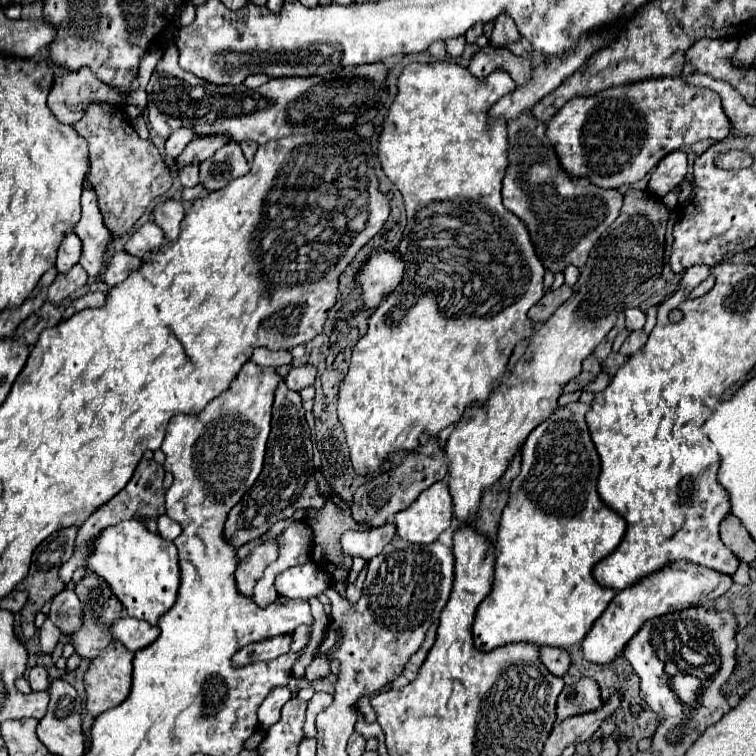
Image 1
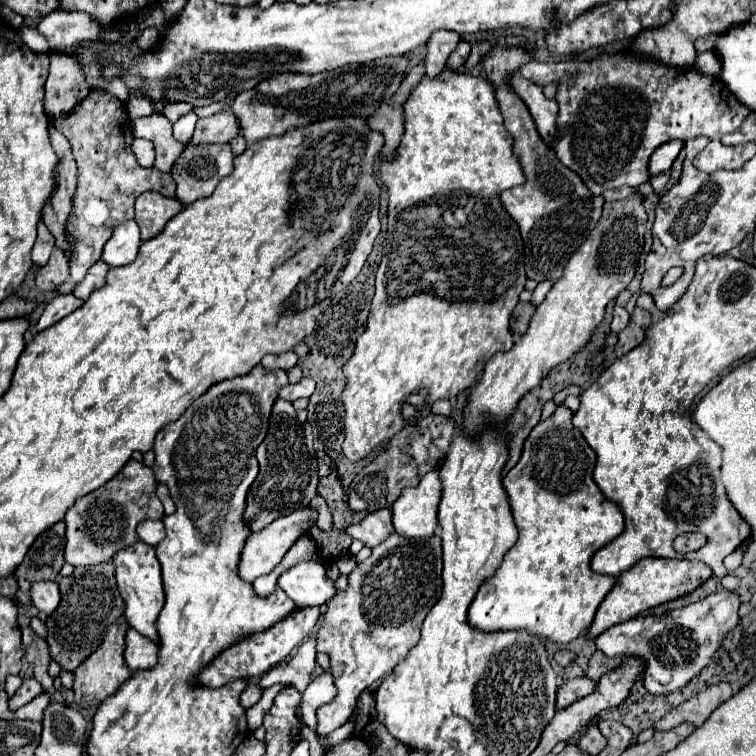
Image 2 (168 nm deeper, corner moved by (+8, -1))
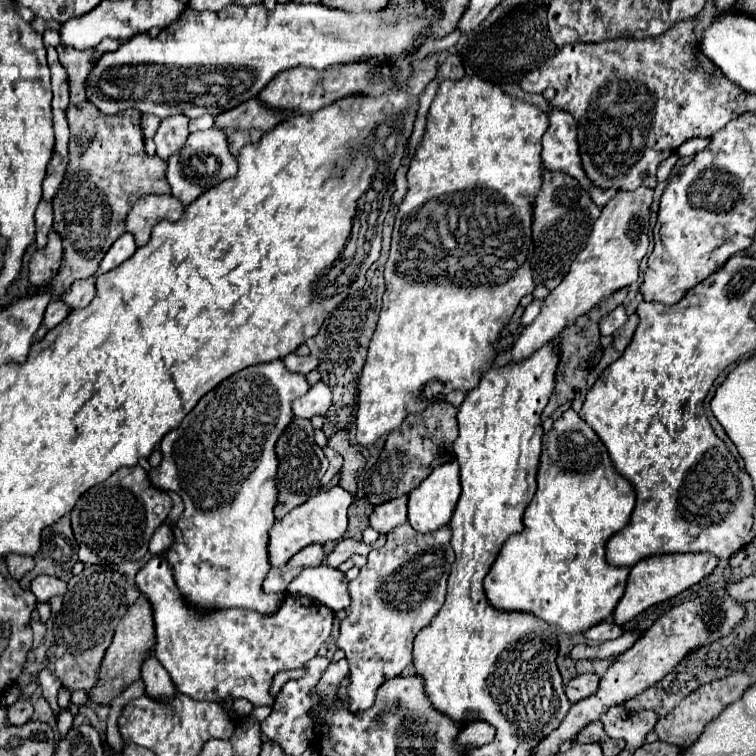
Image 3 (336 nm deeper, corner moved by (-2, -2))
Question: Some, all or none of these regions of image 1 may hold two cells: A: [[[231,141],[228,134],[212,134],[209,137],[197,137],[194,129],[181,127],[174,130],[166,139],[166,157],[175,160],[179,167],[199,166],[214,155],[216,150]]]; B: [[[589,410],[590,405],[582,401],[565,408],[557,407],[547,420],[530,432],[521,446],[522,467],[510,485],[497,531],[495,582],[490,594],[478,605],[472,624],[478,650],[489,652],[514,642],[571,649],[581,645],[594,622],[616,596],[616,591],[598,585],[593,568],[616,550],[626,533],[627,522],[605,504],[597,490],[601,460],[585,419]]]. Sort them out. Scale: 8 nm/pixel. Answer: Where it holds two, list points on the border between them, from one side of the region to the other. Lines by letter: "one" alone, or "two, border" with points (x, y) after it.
A: two, border (196, 136), (185, 147), (175, 159)
B: one

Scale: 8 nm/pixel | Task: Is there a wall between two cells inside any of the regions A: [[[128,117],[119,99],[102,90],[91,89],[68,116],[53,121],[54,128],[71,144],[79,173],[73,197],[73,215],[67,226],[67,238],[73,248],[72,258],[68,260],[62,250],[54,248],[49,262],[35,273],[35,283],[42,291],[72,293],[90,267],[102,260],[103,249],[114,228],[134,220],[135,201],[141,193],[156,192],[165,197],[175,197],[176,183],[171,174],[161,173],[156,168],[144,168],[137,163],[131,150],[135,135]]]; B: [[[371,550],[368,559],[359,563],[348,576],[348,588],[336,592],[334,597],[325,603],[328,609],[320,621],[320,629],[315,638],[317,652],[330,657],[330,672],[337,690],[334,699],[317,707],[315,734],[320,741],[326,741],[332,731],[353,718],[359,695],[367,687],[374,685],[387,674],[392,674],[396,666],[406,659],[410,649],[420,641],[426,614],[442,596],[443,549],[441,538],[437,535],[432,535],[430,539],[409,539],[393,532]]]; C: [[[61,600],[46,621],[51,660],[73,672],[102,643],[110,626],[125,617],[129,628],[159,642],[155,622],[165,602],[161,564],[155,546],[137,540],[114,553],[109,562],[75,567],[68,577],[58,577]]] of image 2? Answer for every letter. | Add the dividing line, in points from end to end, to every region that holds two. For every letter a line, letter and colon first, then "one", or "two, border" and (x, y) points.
A: two, border (69, 260), (69, 276), (57, 290)
B: one
C: two, border (110, 561), (113, 568), (115, 585), (123, 601), (123, 616)

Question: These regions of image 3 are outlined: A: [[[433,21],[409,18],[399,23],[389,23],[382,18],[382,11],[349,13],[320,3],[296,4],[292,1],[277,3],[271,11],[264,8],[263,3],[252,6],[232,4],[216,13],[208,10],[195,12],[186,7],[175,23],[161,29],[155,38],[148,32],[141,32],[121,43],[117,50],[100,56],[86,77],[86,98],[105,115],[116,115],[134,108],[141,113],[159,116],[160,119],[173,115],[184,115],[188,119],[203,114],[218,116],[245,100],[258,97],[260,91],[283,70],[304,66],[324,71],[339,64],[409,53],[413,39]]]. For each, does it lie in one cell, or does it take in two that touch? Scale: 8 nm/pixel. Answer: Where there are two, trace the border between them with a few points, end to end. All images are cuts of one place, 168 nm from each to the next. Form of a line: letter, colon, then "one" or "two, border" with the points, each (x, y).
A: one

